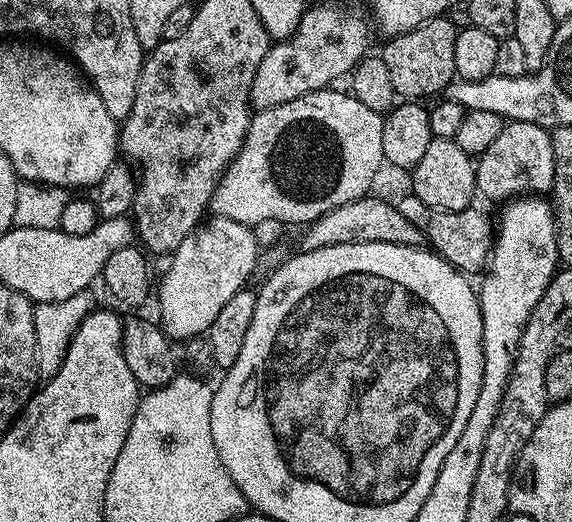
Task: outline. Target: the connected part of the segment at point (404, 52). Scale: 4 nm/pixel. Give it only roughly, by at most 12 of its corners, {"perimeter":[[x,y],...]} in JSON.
{"perimeter":[[451,17],[391,35],[382,51],[404,100],[443,95],[456,78]]}

